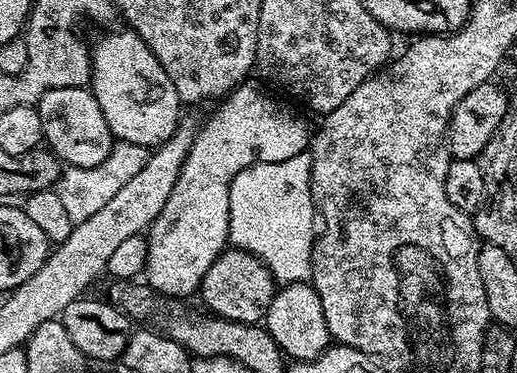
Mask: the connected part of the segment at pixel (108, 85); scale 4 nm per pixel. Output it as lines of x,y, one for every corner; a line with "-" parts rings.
134,32
107,34
96,46
89,61
93,67
90,89
118,141
157,148
170,138
181,121
181,103
173,80
161,68
157,56

